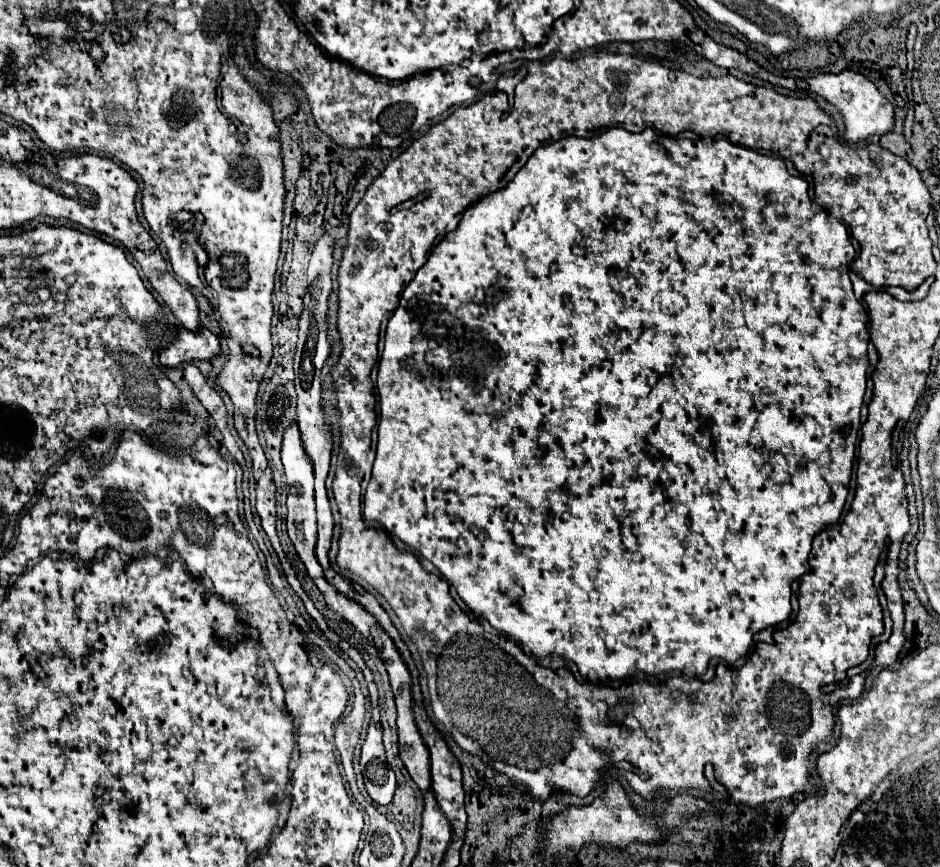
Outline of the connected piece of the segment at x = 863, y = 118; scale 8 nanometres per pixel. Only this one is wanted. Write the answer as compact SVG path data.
M844 70L840 74L818 74L818 76L809 77L810 92L822 96L830 104L834 104L842 118L844 118L844 140L848 144L856 144L858 140L864 140L866 136L882 136L892 130L894 126L894 108L892 104L878 92L878 88L862 74Z

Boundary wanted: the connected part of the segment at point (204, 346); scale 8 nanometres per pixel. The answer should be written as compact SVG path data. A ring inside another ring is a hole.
M178 326L178 332L168 348L160 350L160 364L162 366L178 366L180 362L194 362L194 360L210 360L220 352L218 338L202 328L198 332L190 332Z

